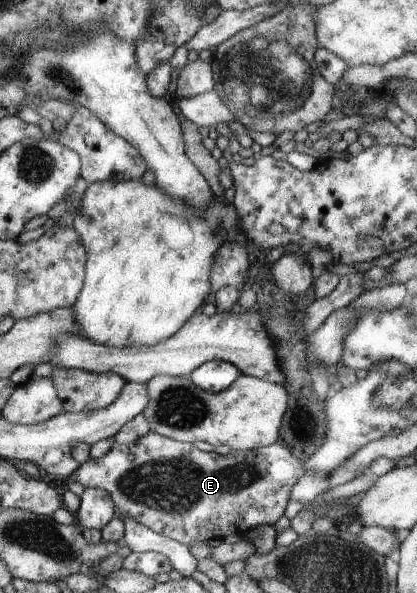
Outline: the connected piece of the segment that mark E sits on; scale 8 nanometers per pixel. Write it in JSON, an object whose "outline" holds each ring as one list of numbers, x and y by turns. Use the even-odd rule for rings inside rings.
{"outline":[[150,430,146,435,142,436,135,442,126,444,115,443,102,457,87,460,87,462,83,463,79,468,76,468,75,472,66,476,65,482,68,483,69,480,75,480,75,482,79,482,84,488,101,488,101,490,105,490,105,492,108,492,109,496,114,500,116,514,121,514,121,516,131,516,133,520,137,520,139,524,146,526,149,530,177,541,179,544,183,544,183,546,190,546,191,542,203,543,209,542,209,540,215,538,221,540,232,540,233,538,237,538,245,532,248,532,251,528,255,528,255,526,263,526,263,524,274,526,274,523,277,522,285,512,287,501,291,496,291,489,301,480,301,478,303,478,303,474,307,472,303,463,304,462,295,457,289,449,278,443,266,447,259,447,255,450,246,450,245,452,243,452,243,450,231,449,228,454,219,455,214,452,210,453,201,451,194,447,193,443,179,442,173,440,173,438,161,436,161,434,157,434,157,432]]}

